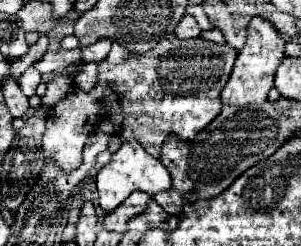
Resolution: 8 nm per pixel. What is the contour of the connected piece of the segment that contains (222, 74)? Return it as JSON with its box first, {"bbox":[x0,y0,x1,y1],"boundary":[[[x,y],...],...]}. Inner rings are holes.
{"bbox":[43,33,237,173],"boundary":[[[173,33],[167,35],[163,41],[159,41],[153,49],[145,53],[131,53],[127,47],[113,43],[109,55],[99,63],[97,67],[97,83],[91,91],[83,91],[77,85],[53,107],[47,115],[47,129],[43,135],[43,151],[47,153],[47,159],[57,163],[61,171],[69,173],[77,167],[81,167],[81,153],[85,147],[86,138],[92,133],[94,119],[103,121],[109,119],[115,125],[115,135],[121,137],[121,141],[139,141],[145,151],[153,157],[159,157],[163,141],[169,133],[175,133],[181,141],[193,141],[193,137],[203,131],[219,113],[221,113],[221,101],[219,95],[231,75],[233,63],[235,63],[237,51],[229,47],[227,43],[217,45],[213,41],[205,39],[177,39]]]}

